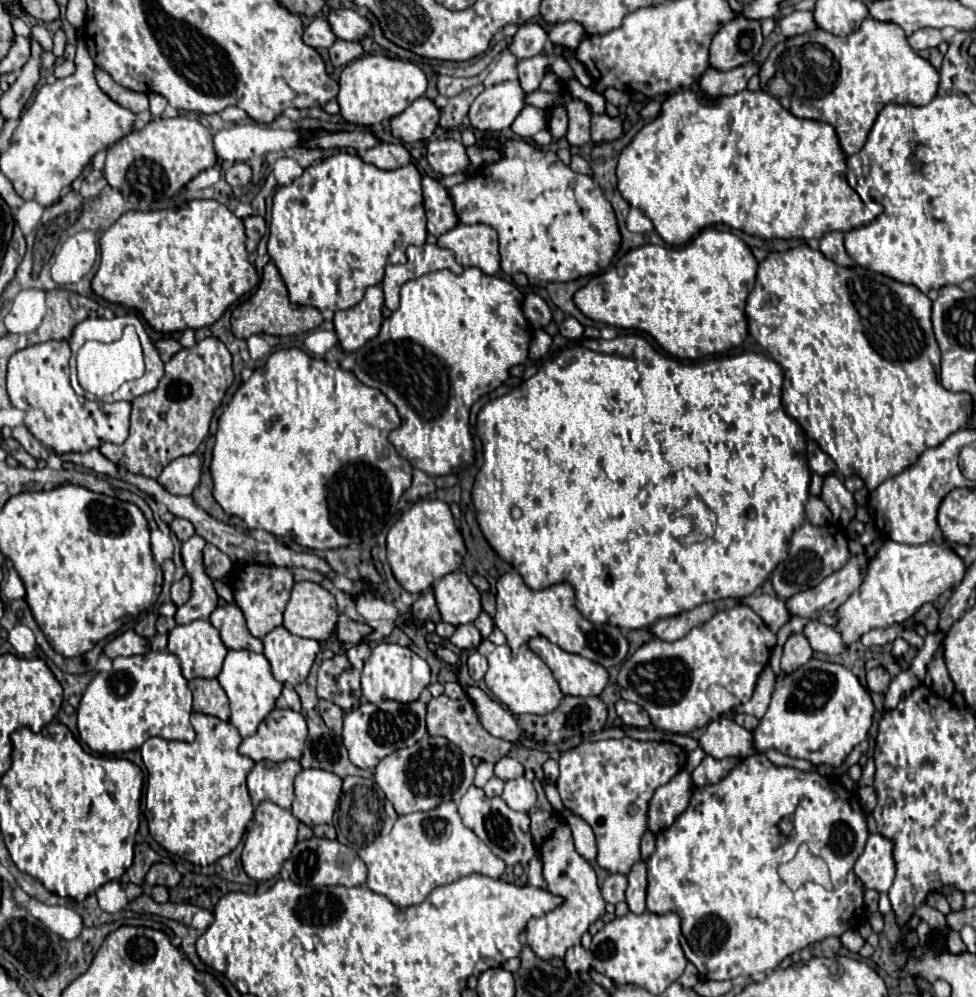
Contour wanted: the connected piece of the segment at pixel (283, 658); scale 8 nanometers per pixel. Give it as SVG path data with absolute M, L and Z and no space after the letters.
M278 626L262 638L264 656L272 666L272 674L278 682L288 682L292 686L306 680L320 644L310 638L294 636L286 628Z

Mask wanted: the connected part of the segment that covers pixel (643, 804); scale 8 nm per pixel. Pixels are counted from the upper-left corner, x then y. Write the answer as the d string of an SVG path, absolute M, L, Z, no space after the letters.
M632 738L582 742L560 756L560 778L556 782L556 788L564 806L592 826L598 842L596 862L600 868L626 874L632 864L640 860L640 838L646 832L648 802L658 786L670 782L680 770L684 770L686 760L686 750L672 742L638 742Z

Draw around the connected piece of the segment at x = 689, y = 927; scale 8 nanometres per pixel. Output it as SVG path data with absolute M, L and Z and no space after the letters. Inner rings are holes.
M752 754L748 758L742 758L734 766L734 770L730 770L730 774L724 776L724 780L720 780L718 784L696 788L688 808L674 820L672 828L666 828L664 832L660 832L656 836L656 848L654 848L652 856L648 858L646 908L654 914L676 912L680 916L682 934L684 934L690 950L698 958L698 962L694 962L694 964L696 964L702 978L706 978L706 980L732 980L736 976L748 978L748 976L754 976L754 974L762 974L762 972L778 968L778 964L786 956L790 956L790 954L794 954L794 952L798 952L798 950L802 950L802 948L806 948L814 942L820 942L828 936L840 936L846 930L858 928L864 922L864 884L860 884L860 880L858 880L858 876L854 874L852 868L854 868L856 858L864 850L866 838L868 838L866 814L860 806L860 800L858 800L856 794L848 792L840 782L826 778L826 776L820 776L818 772L802 772L802 770L796 770L792 766L774 766L764 754Z

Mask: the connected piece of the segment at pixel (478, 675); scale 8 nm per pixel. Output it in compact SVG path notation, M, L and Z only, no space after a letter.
M474 650L474 652L468 656L468 670L470 670L470 676L472 676L476 682L482 680L484 674L486 674L486 670L488 670L486 658L484 658L480 652Z

